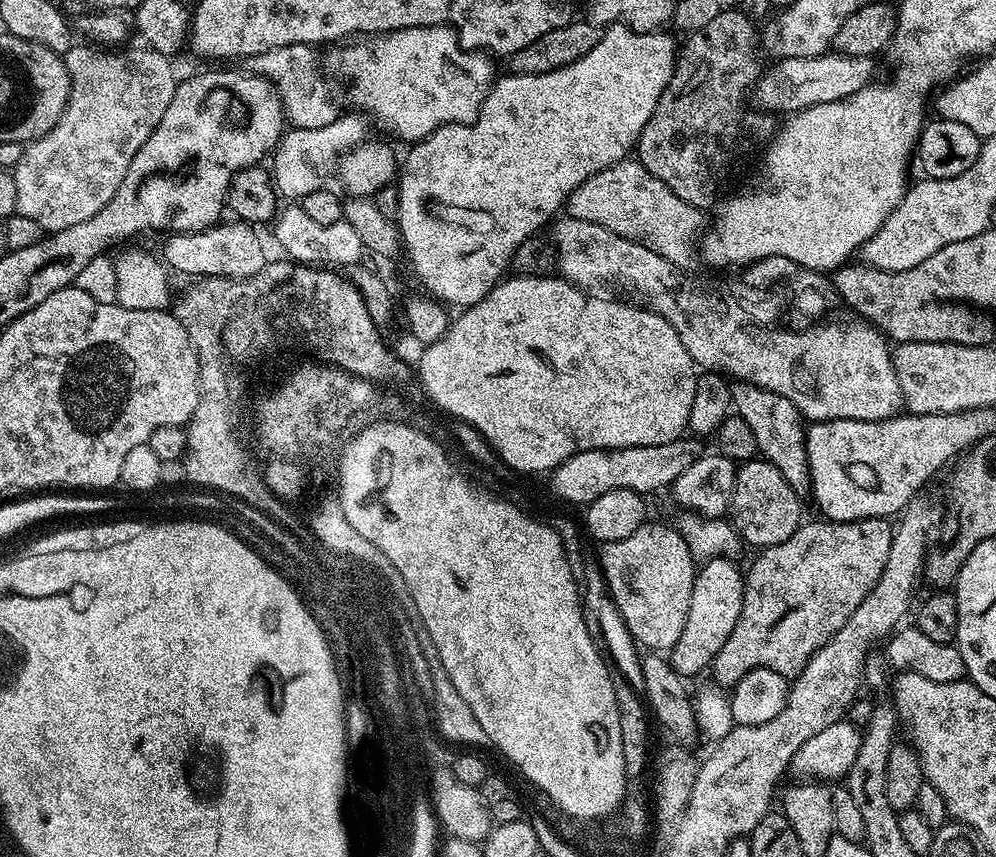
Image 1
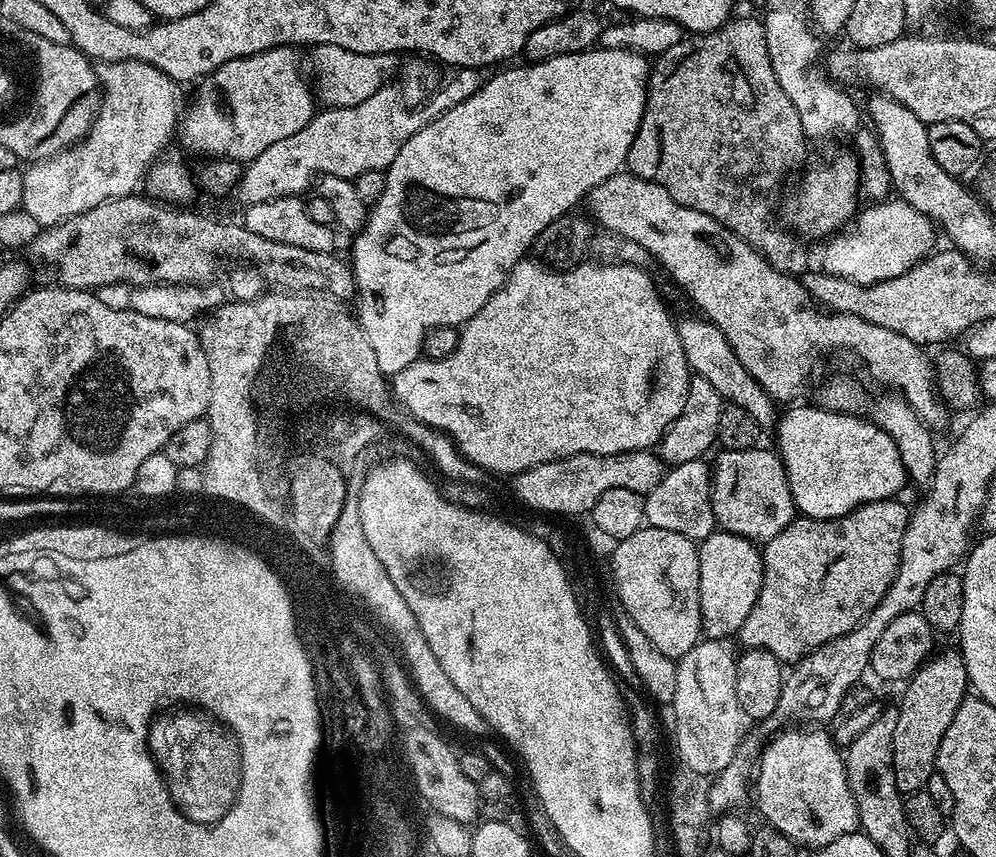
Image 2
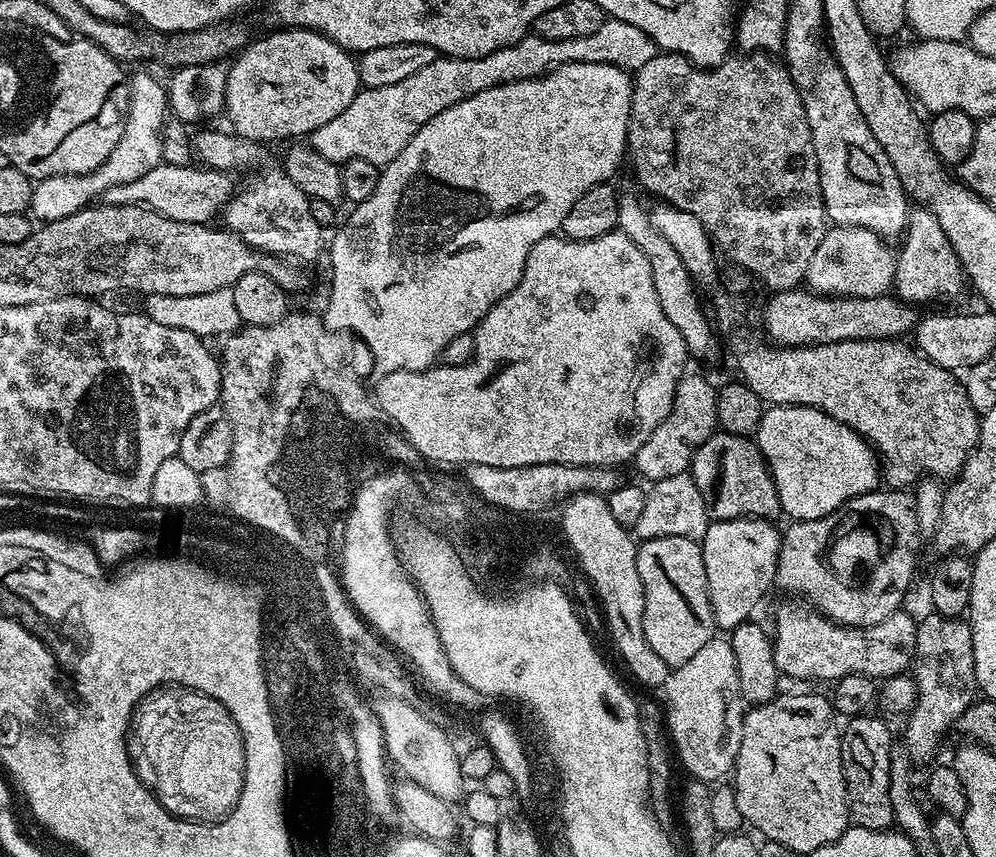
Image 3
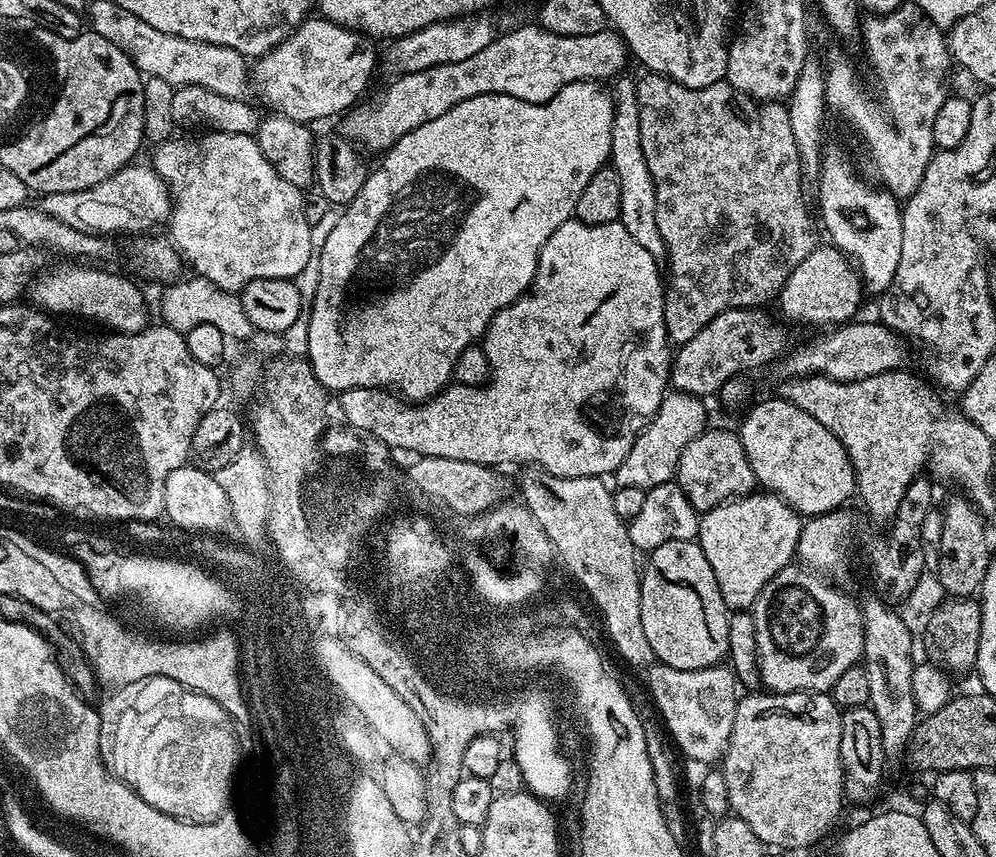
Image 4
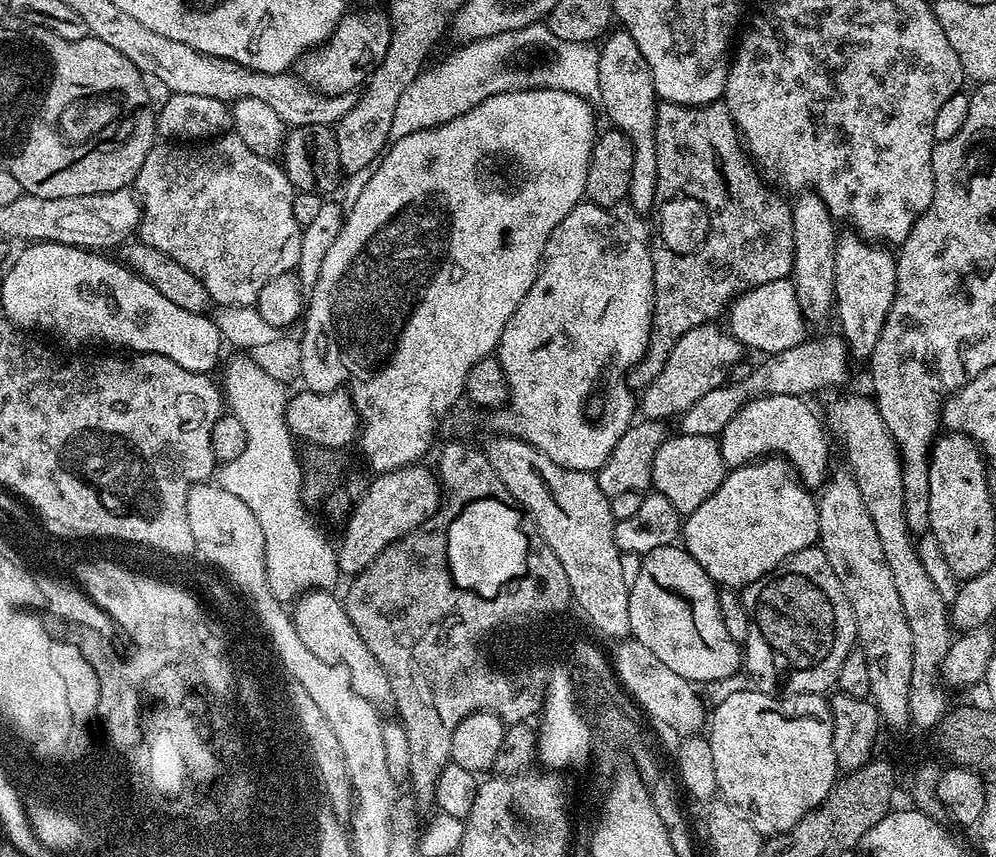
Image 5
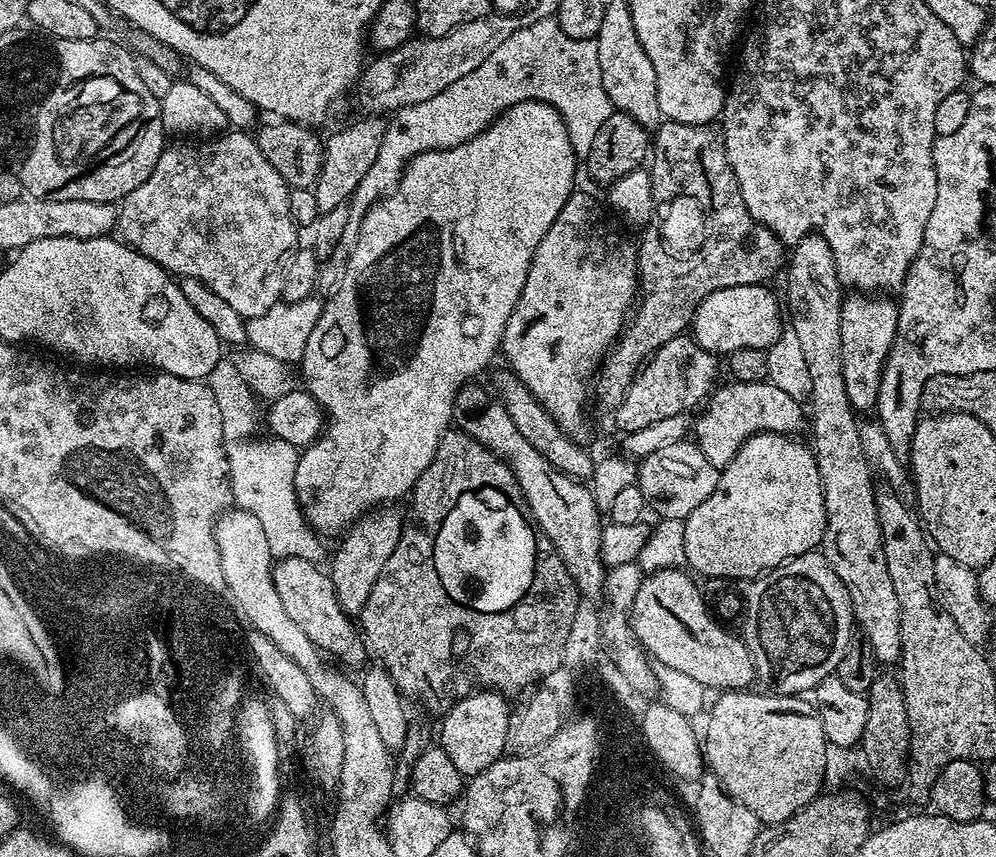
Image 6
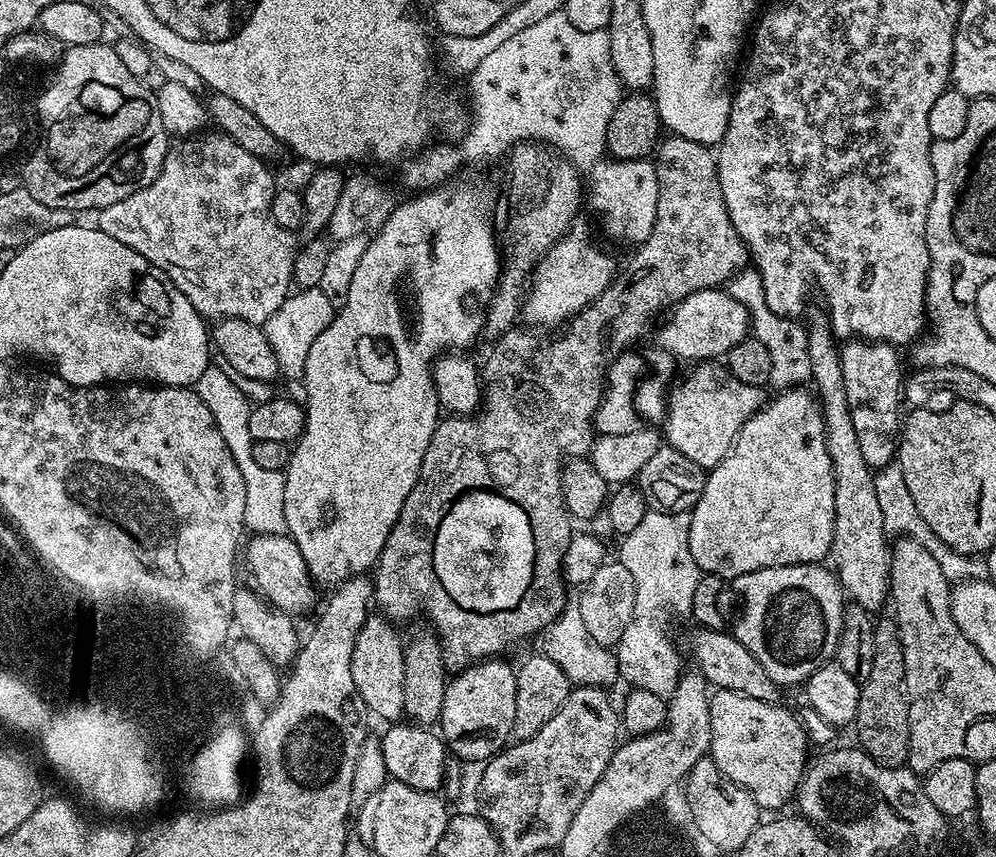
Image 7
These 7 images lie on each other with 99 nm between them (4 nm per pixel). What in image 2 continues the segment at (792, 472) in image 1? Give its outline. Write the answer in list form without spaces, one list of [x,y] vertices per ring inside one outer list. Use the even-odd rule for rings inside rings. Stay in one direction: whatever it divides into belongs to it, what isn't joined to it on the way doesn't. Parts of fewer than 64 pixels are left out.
[[[681,319],[676,325],[689,369],[695,375],[706,378],[706,382],[710,382],[710,386],[718,390],[724,401],[734,406],[742,406],[746,414],[750,414],[750,418],[754,418],[754,422],[758,422],[762,430],[775,429],[778,423],[777,401],[773,400],[770,394],[766,394],[766,390],[758,386],[750,370],[746,370],[746,366],[738,362],[738,354],[734,354],[734,350],[730,350],[730,342],[726,342],[726,334],[722,334],[722,330],[718,330],[718,326],[714,326],[711,320],[699,319],[684,321]]]

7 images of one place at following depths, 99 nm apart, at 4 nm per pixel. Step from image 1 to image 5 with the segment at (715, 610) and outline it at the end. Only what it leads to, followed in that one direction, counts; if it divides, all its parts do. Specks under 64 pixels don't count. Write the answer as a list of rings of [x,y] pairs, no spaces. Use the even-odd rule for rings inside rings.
[[[783,459],[733,467],[710,498],[698,510],[687,513],[682,524],[683,547],[717,585],[728,590],[755,585],[789,556],[819,541],[820,509],[812,496]]]

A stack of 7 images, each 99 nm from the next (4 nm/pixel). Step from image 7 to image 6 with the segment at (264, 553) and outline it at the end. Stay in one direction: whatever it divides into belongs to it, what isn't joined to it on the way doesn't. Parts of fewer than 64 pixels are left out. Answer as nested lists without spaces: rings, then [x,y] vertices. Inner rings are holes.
[[[288,556],[277,559],[272,565],[272,581],[274,590],[278,590],[278,598],[282,598],[282,606],[290,616],[290,622],[306,634],[306,638],[320,649],[321,653],[337,656],[348,664],[365,663],[366,649],[357,625],[350,621],[349,613],[342,610],[342,606],[335,596],[329,573],[313,561],[303,560],[300,557]]]

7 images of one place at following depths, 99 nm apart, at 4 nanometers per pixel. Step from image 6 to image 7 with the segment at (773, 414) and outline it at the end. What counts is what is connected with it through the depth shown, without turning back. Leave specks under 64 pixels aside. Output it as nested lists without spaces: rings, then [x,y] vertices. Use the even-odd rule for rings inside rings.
[[[700,362],[680,385],[669,391],[666,397],[666,415],[662,421],[662,436],[671,447],[678,449],[690,462],[711,470],[727,458],[732,443],[742,426],[765,403],[761,389],[746,386],[728,373],[720,362]]]

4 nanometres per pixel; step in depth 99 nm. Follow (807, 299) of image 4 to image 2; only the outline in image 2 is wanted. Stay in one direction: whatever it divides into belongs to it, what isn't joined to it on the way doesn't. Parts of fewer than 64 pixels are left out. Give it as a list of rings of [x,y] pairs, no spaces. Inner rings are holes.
[[[885,198],[868,207],[872,208],[865,212],[863,209],[846,230],[833,235],[823,245],[823,271],[855,284],[877,284],[898,278],[898,274],[906,274],[906,270],[933,251],[934,225],[927,216],[914,210],[914,206],[899,198]]]

